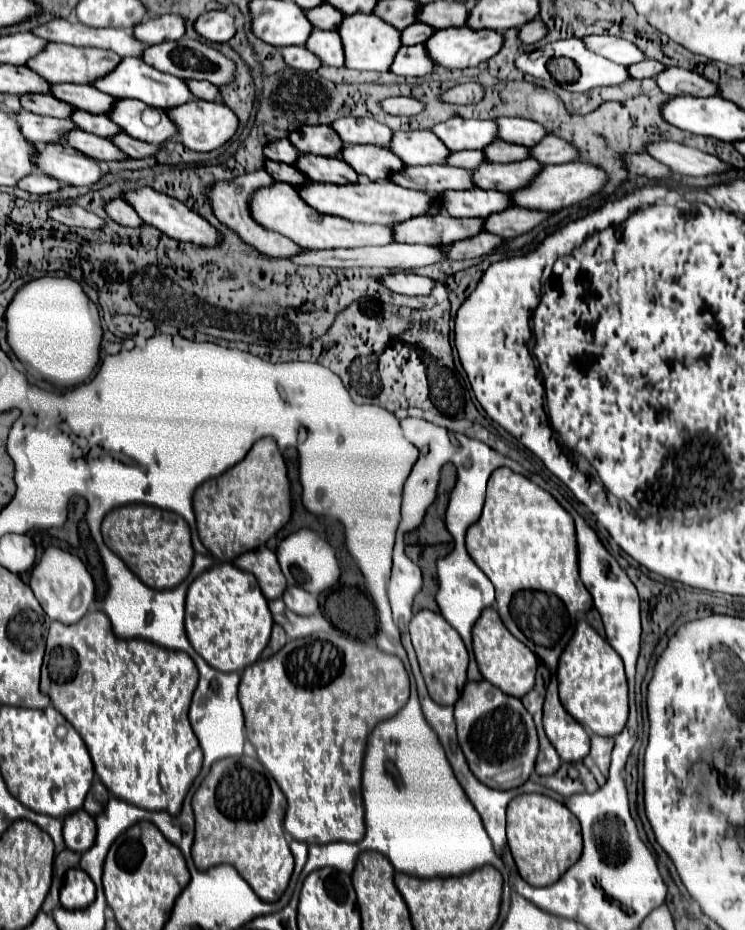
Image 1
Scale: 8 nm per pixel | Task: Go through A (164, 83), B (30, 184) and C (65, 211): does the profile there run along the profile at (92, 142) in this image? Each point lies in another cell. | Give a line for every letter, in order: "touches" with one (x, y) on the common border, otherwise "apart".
A: apart
B: apart
C: apart

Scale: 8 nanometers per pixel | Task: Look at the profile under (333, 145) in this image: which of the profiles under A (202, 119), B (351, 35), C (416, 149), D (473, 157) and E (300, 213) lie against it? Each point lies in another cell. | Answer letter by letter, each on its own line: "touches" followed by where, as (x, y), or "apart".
A: apart
B: apart
C: apart
D: apart
E: apart

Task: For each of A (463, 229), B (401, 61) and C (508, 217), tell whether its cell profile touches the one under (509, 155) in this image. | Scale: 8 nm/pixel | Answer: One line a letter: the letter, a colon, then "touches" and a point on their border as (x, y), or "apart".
A: apart
B: apart
C: apart

